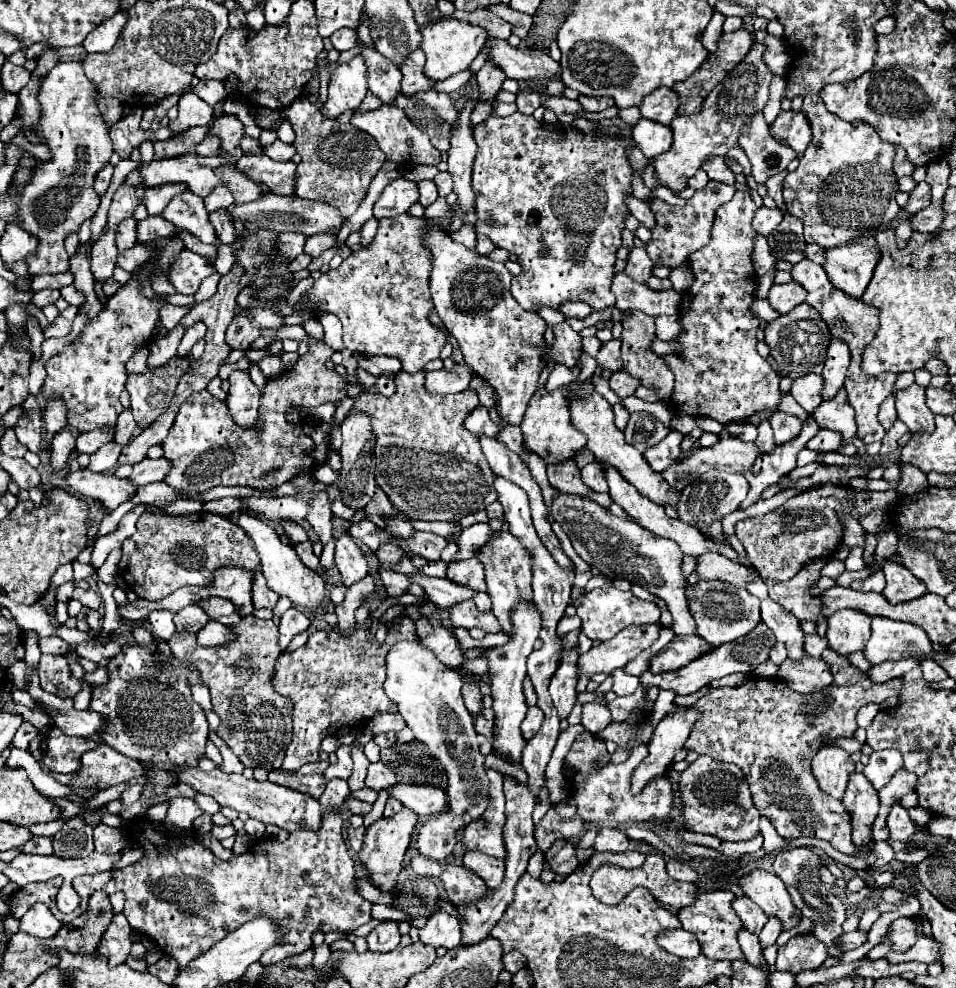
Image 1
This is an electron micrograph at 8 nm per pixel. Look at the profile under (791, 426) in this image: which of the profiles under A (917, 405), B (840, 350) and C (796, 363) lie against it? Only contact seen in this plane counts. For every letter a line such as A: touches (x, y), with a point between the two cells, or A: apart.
A: apart
B: apart
C: apart

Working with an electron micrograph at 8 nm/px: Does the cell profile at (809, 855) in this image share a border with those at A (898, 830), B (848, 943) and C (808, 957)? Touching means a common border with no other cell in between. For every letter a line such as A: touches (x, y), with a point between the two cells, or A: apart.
A: apart
B: touches (837, 946)
C: touches (822, 942)

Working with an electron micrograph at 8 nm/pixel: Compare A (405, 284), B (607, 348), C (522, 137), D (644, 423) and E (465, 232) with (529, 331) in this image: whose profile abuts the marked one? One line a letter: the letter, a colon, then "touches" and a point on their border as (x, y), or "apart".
A: touches (431, 263)
B: apart
C: touches (516, 299)
D: apart
E: touches (460, 243)

